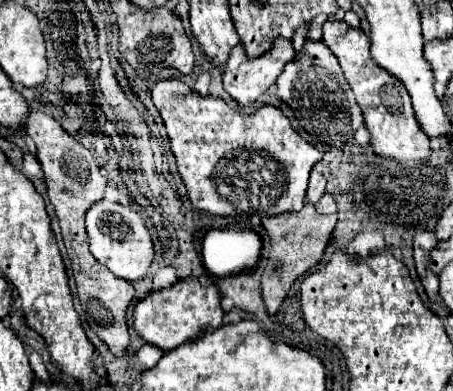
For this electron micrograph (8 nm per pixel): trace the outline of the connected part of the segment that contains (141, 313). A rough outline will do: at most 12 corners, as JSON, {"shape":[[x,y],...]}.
{"shape":[[198,278],[156,290],[134,328],[170,352],[222,326],[218,286]]}

